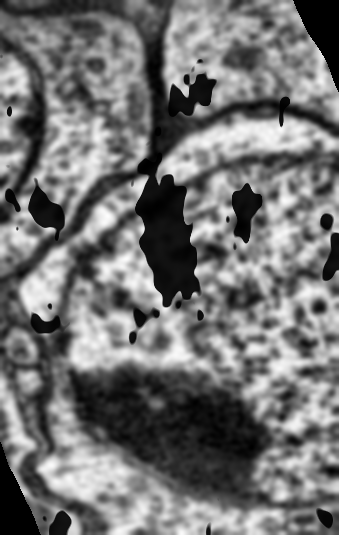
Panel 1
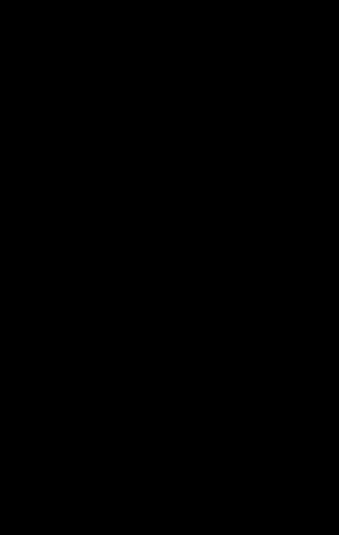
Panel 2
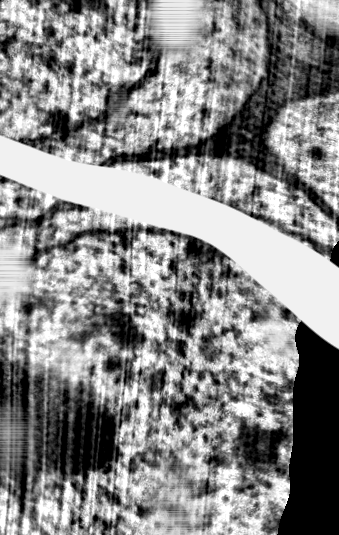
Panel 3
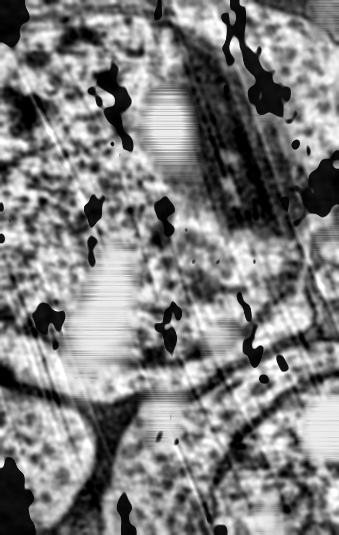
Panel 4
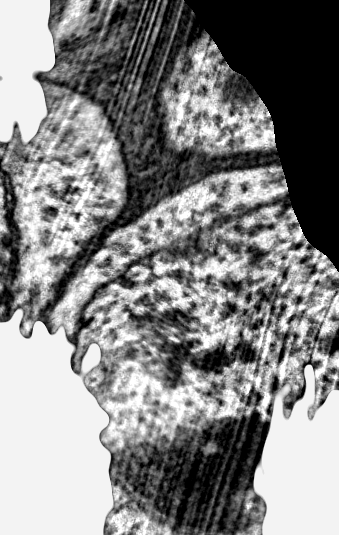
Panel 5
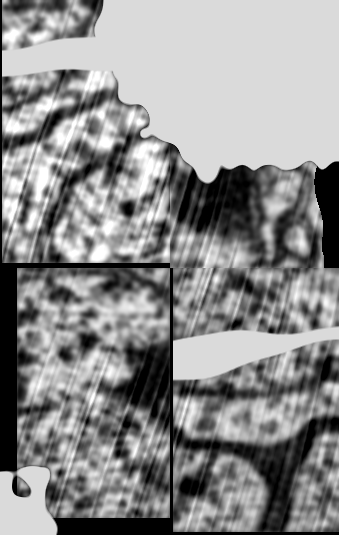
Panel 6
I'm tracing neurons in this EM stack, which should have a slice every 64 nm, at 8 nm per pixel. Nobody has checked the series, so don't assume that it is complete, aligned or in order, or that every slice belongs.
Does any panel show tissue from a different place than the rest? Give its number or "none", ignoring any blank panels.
none

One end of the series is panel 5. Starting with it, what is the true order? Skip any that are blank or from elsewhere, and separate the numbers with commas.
5, 3, 6, 4, 1

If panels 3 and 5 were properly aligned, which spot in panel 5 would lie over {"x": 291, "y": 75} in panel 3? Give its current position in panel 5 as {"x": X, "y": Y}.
{"x": 123, "y": 77}

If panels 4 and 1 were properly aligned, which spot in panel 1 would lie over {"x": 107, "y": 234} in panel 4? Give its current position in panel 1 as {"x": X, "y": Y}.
{"x": 248, "y": 301}

